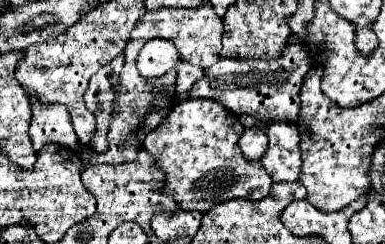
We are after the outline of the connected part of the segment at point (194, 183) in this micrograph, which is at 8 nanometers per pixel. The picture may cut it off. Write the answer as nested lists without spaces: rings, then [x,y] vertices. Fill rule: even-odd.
[[[187,99],[177,103],[171,109],[171,115],[147,135],[143,141],[143,149],[155,157],[155,167],[165,175],[161,191],[165,195],[171,195],[171,199],[177,201],[177,205],[183,211],[199,211],[207,213],[213,205],[231,201],[231,199],[247,199],[247,201],[261,201],[271,191],[271,177],[267,175],[261,161],[249,161],[239,151],[239,137],[243,133],[243,123],[237,115],[231,115],[227,107],[219,107],[213,99]]]

